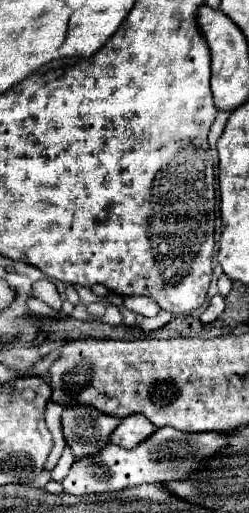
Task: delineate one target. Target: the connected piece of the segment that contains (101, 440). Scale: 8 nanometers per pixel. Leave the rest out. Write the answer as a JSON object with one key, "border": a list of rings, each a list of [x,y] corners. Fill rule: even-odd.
{"border":[[[71,406],[61,414],[63,436],[73,450],[75,460],[95,456],[103,446],[109,444],[111,432],[121,424],[119,418],[107,416],[91,406]]]}

